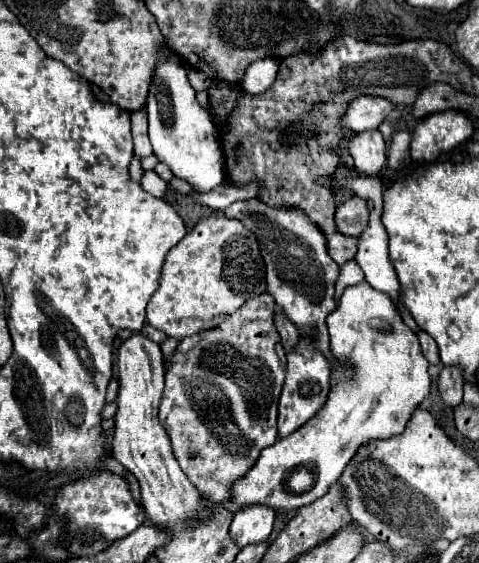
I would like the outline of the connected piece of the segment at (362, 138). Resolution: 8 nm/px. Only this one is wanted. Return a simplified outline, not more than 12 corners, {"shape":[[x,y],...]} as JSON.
{"shape":[[379,130],[355,134],[349,154],[363,176],[383,176],[387,144]]}

